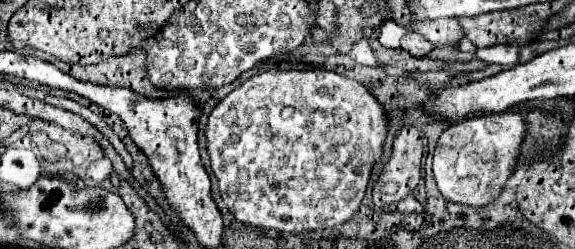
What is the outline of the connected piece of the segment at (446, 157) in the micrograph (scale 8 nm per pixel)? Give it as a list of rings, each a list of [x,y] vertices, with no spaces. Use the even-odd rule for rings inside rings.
[[[520,111],[492,113],[450,125],[436,143],[432,165],[434,179],[444,199],[476,209],[490,205],[504,191],[504,185],[520,161],[526,129],[528,125]]]

